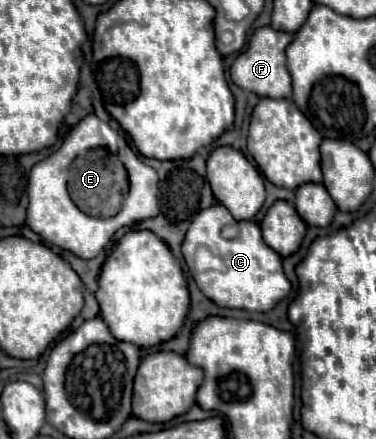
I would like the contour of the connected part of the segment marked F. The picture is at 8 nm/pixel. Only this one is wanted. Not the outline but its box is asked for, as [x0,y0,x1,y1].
[231,26,293,98]

